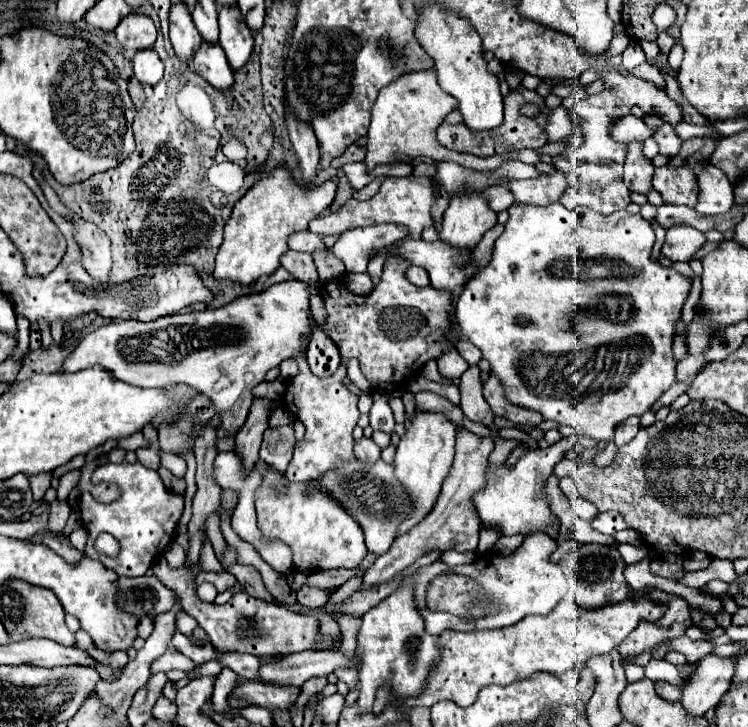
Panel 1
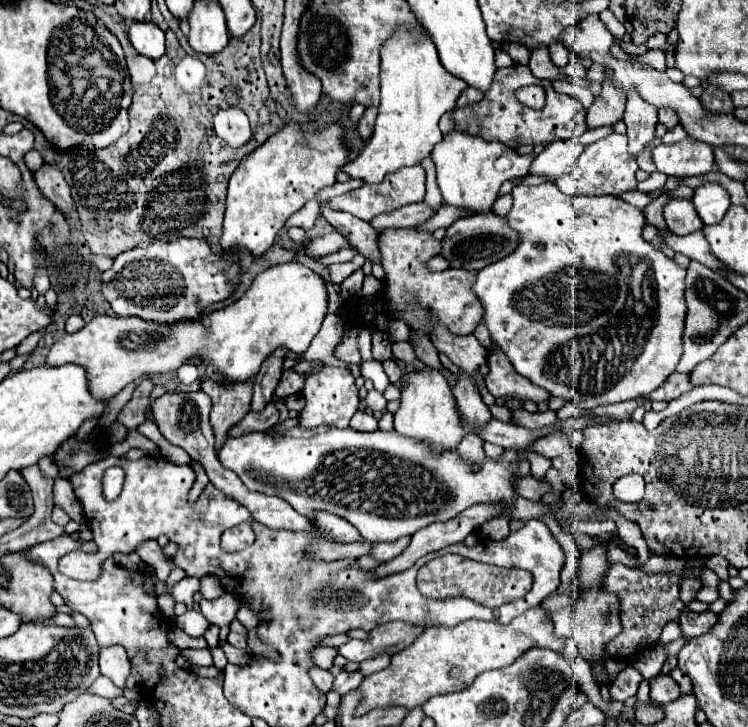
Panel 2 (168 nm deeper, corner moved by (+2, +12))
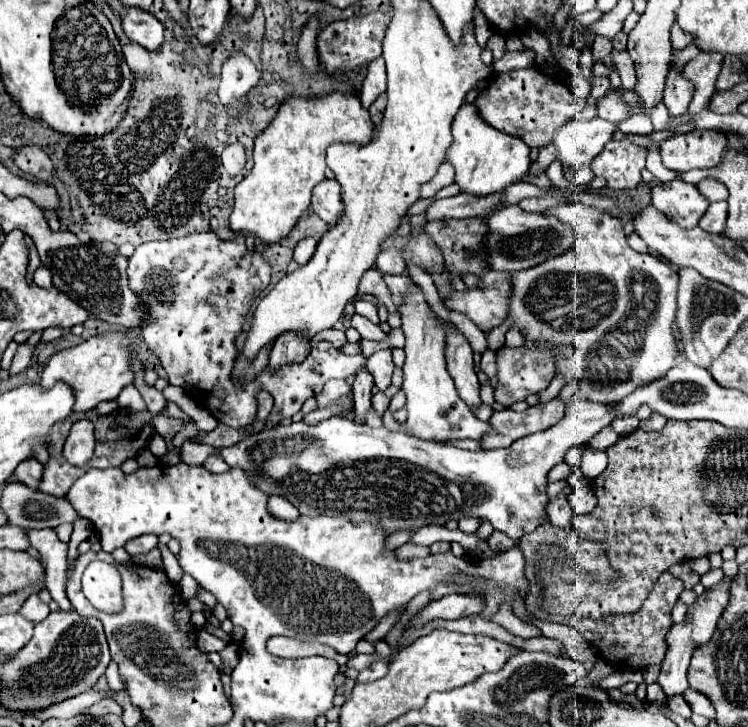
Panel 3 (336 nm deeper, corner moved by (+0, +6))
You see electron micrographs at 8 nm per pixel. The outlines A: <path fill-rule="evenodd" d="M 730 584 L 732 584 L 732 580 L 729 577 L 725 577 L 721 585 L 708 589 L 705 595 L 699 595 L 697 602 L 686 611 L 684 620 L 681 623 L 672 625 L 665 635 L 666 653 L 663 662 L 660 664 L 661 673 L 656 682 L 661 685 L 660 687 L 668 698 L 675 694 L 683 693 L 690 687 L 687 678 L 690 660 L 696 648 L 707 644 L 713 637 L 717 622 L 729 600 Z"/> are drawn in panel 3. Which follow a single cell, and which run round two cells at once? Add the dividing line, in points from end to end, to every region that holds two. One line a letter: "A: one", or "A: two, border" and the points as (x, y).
A: one

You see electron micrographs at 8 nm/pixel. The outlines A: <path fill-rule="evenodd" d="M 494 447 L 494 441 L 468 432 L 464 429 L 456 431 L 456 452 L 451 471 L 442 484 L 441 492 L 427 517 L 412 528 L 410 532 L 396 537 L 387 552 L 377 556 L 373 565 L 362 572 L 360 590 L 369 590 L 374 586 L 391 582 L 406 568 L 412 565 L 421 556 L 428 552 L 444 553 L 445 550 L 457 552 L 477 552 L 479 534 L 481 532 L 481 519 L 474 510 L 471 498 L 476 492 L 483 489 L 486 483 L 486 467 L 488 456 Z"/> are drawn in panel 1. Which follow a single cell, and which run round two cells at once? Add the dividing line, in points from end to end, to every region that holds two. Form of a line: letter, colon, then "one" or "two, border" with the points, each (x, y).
A: one

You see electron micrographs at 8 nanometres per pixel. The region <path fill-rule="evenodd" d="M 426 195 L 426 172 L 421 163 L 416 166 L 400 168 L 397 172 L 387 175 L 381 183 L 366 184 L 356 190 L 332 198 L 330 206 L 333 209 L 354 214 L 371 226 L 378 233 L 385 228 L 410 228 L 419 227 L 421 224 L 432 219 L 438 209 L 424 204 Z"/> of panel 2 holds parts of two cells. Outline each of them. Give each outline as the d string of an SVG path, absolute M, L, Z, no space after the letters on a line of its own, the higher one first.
M421 163L416 166L400 168L397 172L387 175L381 183L366 184L356 190L332 198L330 206L333 209L354 214L365 222L371 222L375 216L388 214L408 204L424 202L426 195L426 172Z
M424 202L408 204L397 210L393 210L388 214L380 214L371 220L371 226L377 230L378 233L385 230L385 228L410 228L419 227L421 224L432 219L438 212L438 209L430 207Z

